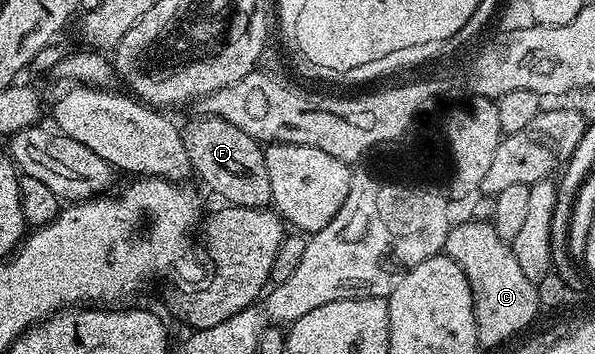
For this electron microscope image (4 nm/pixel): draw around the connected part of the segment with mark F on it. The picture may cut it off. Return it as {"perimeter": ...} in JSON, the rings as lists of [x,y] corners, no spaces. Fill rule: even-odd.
{"perimeter":[[[196,115],[193,121],[183,122],[180,130],[182,143],[186,143],[186,155],[192,164],[192,173],[200,176],[214,192],[230,205],[241,205],[251,209],[271,206],[270,176],[261,142],[246,131],[226,123],[221,117]]]}

